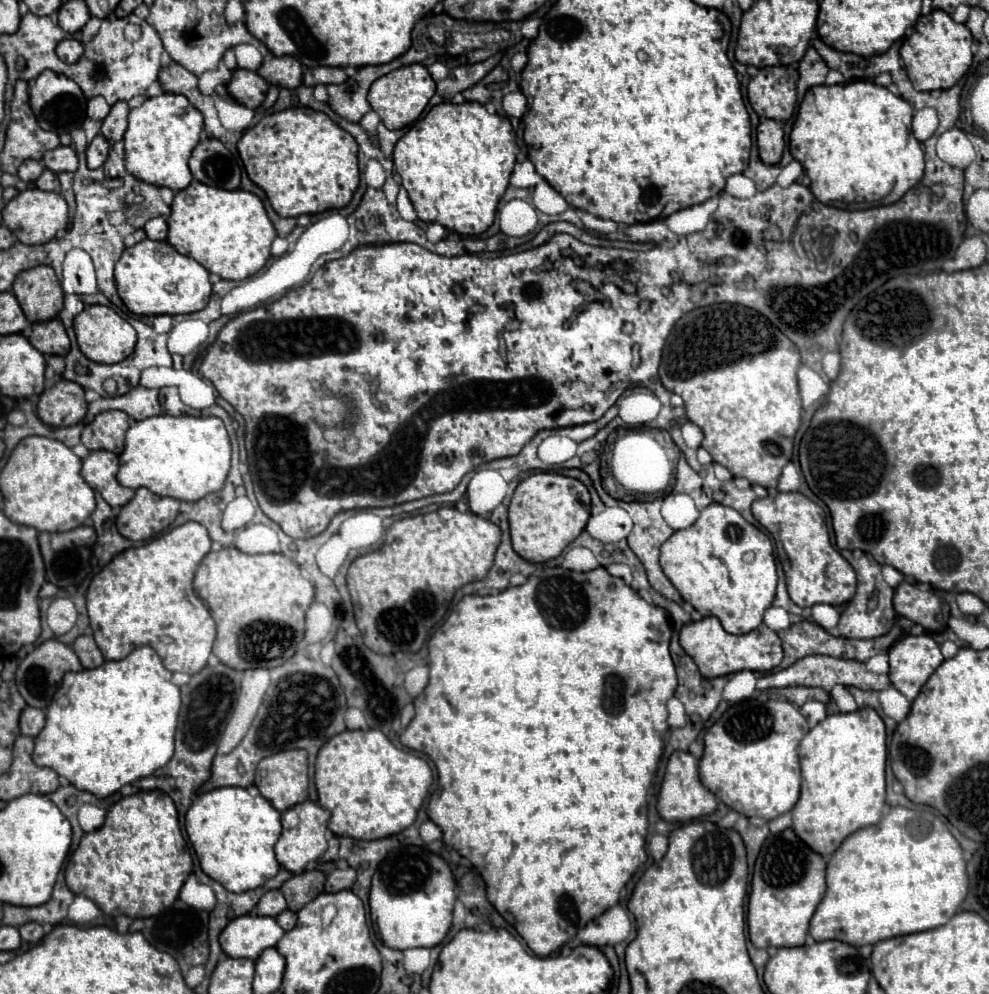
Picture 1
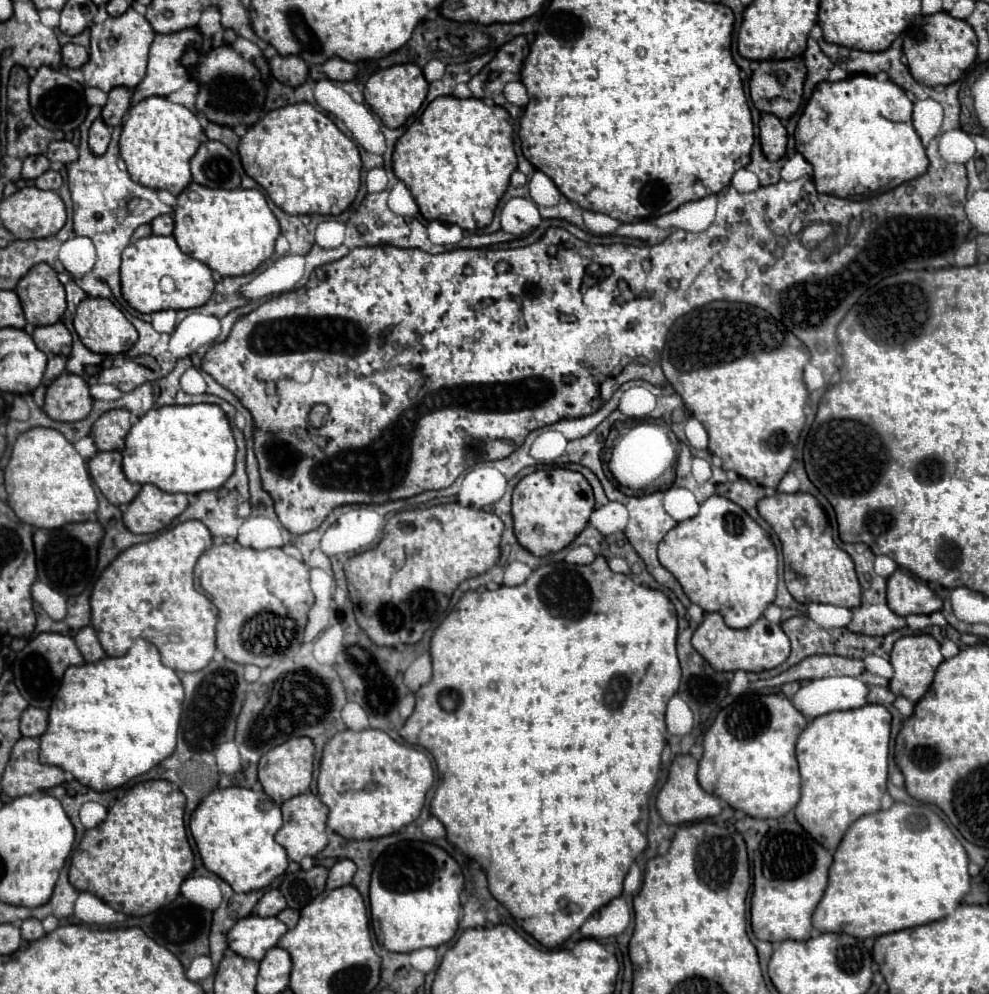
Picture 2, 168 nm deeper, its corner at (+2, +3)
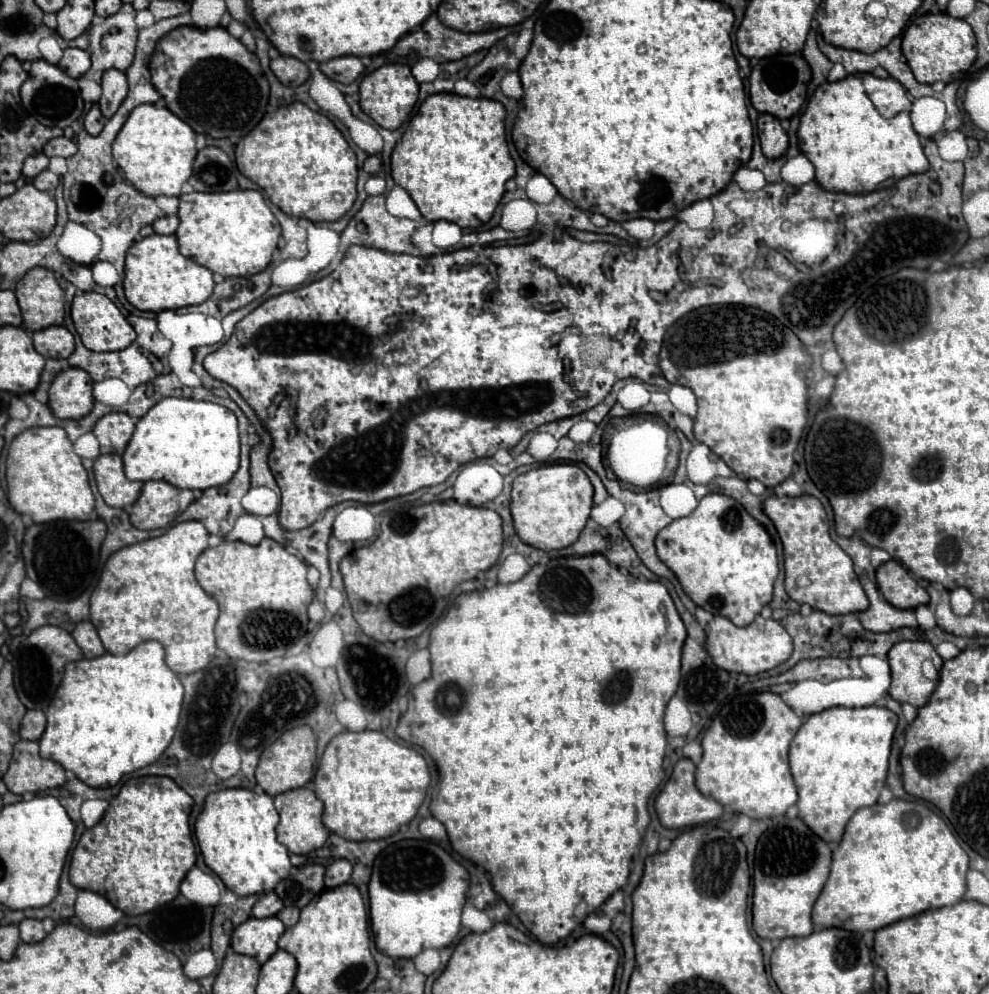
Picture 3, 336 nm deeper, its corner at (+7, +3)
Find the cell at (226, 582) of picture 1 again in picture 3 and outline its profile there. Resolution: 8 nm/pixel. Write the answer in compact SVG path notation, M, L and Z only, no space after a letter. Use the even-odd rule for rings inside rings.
M265 537L259 545L247 545L241 541L223 539L217 547L209 547L201 553L195 565L195 575L203 591L215 597L221 607L221 615L215 625L215 637L217 647L229 657L265 663L277 655L285 655L287 647L305 635L309 623L307 605L313 599L313 589L307 581L307 565L277 541Z

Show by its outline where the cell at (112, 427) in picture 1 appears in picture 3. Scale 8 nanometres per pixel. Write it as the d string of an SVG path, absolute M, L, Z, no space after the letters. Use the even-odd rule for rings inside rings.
M109 413L97 421L93 433L101 443L101 453L123 455L131 435L135 431L135 421L127 413Z

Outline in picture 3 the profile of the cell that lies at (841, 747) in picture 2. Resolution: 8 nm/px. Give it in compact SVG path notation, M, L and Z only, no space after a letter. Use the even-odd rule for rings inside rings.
M831 707L811 715L791 741L789 765L799 793L799 817L823 841L841 841L847 821L861 807L877 803L885 787L897 715L887 707Z

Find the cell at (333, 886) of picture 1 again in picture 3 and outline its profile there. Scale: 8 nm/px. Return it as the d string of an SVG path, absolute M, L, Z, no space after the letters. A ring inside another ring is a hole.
M335 859L329 867L327 867L327 875L325 875L325 885L331 887L339 887L343 883L349 881L351 877L351 863L347 859Z

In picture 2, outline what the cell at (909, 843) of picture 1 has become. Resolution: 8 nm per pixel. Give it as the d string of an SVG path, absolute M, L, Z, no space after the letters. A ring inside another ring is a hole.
M894 803L890 809L860 817L850 825L834 853L828 887L812 915L812 925L820 933L846 933L856 939L880 937L948 917L966 891L970 891L966 851L948 825L926 805Z

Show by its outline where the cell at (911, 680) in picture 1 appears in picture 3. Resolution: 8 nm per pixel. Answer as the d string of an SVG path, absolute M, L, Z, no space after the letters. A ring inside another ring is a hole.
M899 641L889 651L889 667L891 667L891 689L889 695L899 703L911 703L913 707L923 707L937 683L929 681L921 673L921 663L925 659L935 661L937 667L943 665L943 659L937 655L931 643L927 641Z

